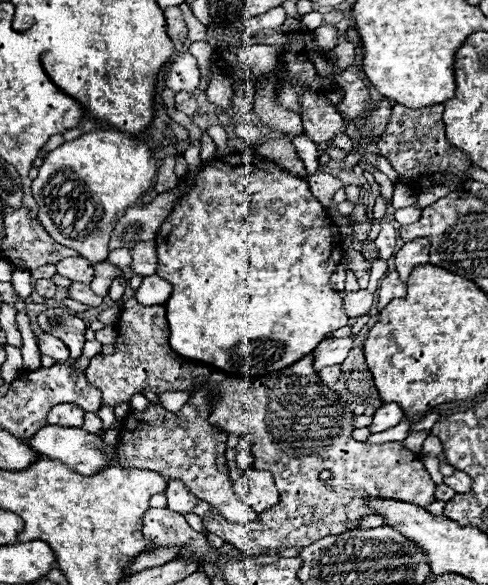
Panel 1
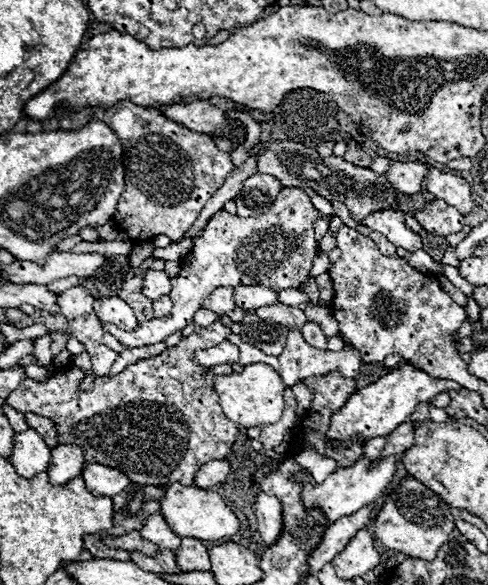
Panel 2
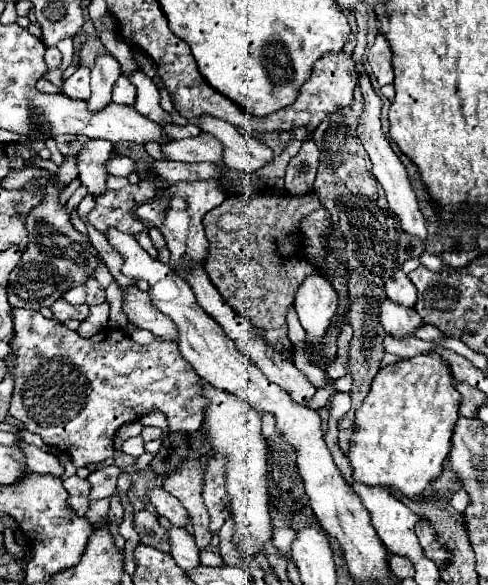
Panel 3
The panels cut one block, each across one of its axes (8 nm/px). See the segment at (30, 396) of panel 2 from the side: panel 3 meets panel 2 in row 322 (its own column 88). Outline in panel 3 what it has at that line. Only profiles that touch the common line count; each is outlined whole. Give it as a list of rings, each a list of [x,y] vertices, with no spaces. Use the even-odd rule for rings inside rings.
[[[140,180],[138,184],[128,184],[122,190],[104,192],[104,196],[94,196],[96,206],[88,212],[88,222],[102,234],[108,228],[116,228],[136,236],[148,228],[142,220],[134,218],[134,206],[140,206],[154,196],[156,186],[146,180]]]

